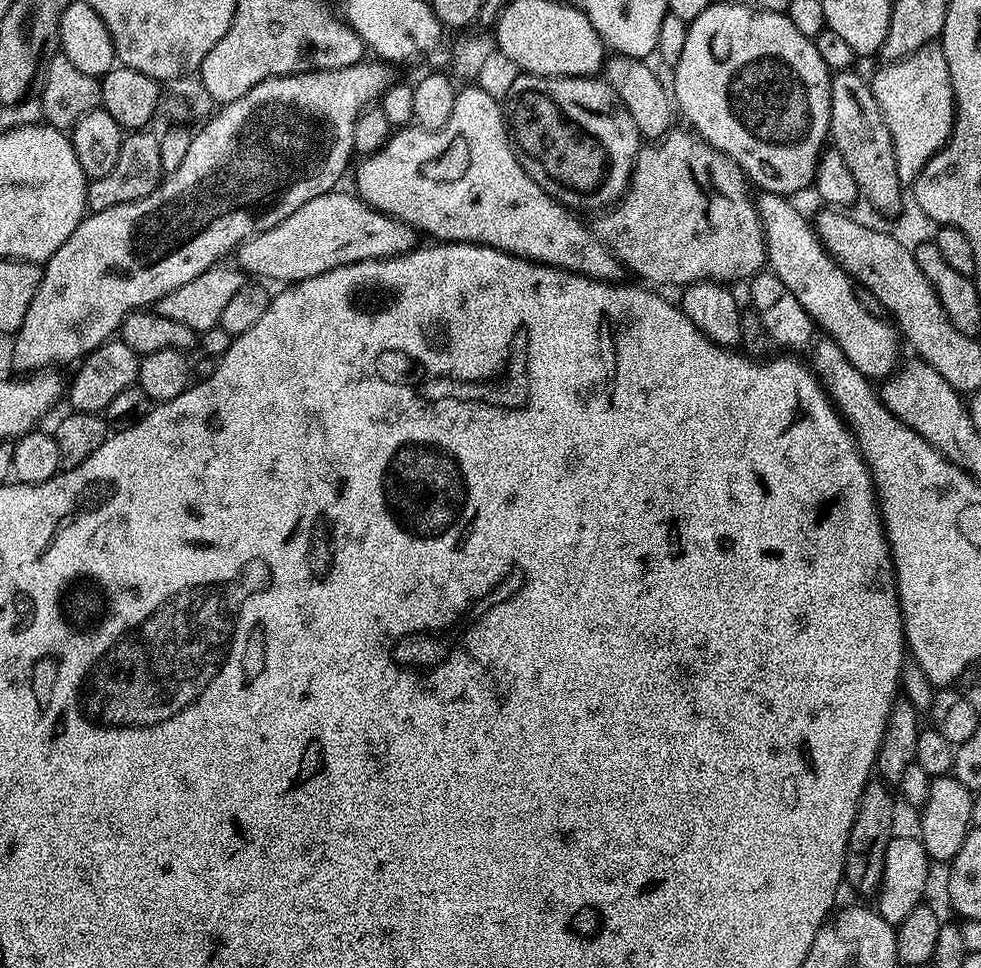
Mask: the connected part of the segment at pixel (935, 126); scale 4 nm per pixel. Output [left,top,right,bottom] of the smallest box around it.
[870,42,956,186]

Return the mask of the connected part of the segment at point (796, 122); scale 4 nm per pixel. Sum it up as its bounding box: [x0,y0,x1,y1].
[670,2,833,197]

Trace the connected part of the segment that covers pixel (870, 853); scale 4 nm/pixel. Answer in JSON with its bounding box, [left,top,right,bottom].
[845,782,896,895]

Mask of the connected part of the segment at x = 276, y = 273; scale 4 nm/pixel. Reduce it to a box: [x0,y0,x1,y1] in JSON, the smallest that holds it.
[234,191,417,282]

